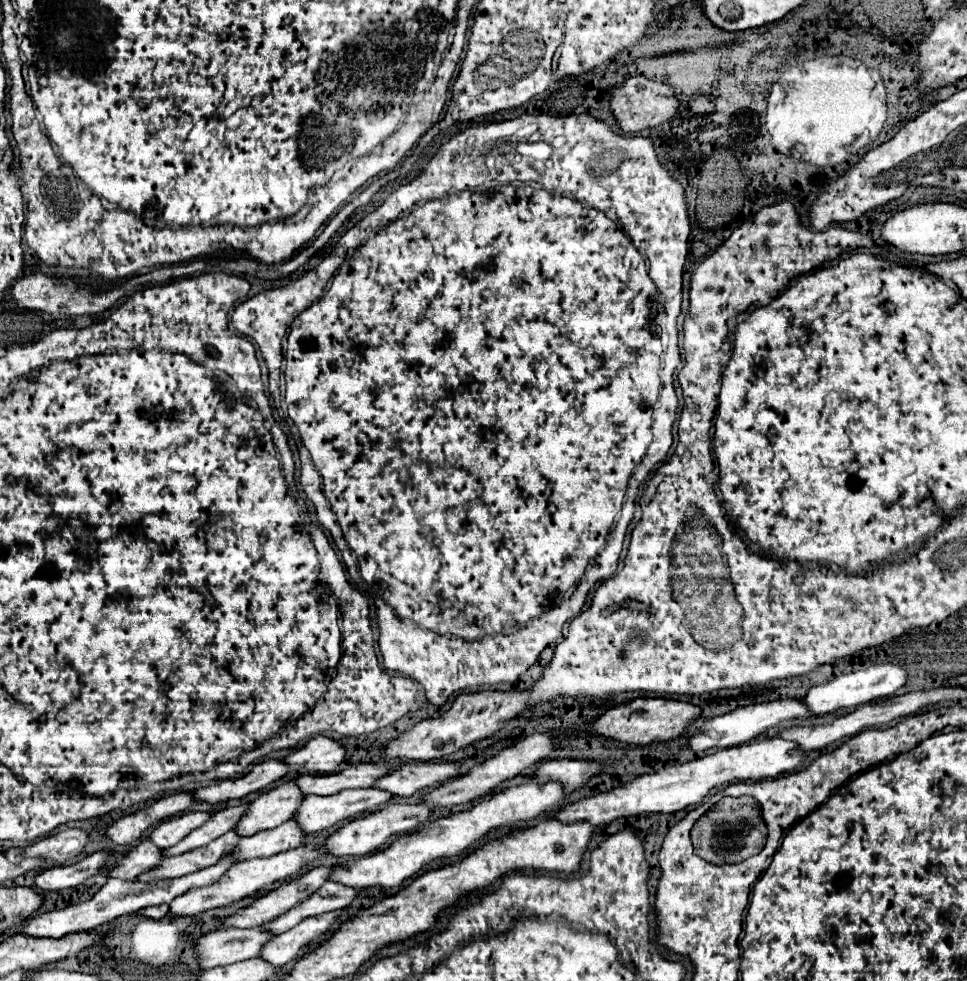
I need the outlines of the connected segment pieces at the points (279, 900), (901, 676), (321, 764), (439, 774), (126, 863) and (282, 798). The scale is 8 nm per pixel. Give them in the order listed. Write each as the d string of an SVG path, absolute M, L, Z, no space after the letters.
M326 866L312 868L310 872L294 878L292 882L286 882L276 890L270 890L268 894L260 896L254 904L230 914L228 918L224 918L222 926L256 928L264 922L270 922L276 916L288 912L288 908L296 906L300 900L306 900L312 892L316 892L316 888L320 888L326 882L330 872L332 868Z
M872 664L864 670L842 674L842 676L836 676L834 680L830 680L830 682L822 682L822 684L812 686L802 700L804 700L804 704L808 704L808 710L814 716L822 716L822 714L830 714L830 712L836 712L836 710L842 710L842 708L852 710L852 708L868 704L872 700L886 698L886 696L894 694L898 688L902 688L904 682L906 682L906 672L900 666Z
M320 734L310 738L302 748L294 750L290 756L286 756L284 762L308 774L334 772L344 762L344 752L344 746Z
M420 762L420 764L404 764L390 774L384 774L372 788L384 788L384 792L392 792L394 796L408 798L416 790L432 788L436 782L450 780L458 774L458 762Z
M142 840L130 848L130 852L108 872L108 876L120 880L134 880L142 872L152 870L160 860L160 848L156 848L150 840Z
M284 782L264 790L248 804L248 812L244 812L240 824L236 824L236 832L240 832L240 836L252 836L260 830L284 824L294 816L302 798L304 796L294 782Z

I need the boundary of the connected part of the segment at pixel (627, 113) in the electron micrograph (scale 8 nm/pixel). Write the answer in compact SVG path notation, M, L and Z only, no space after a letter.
M632 76L632 78L624 80L620 86L616 86L612 90L610 112L618 120L620 128L626 134L636 134L644 128L654 128L654 126L674 118L678 114L678 100L676 100L674 90L670 86L660 84L660 82L652 82L652 80L646 80L646 78Z

